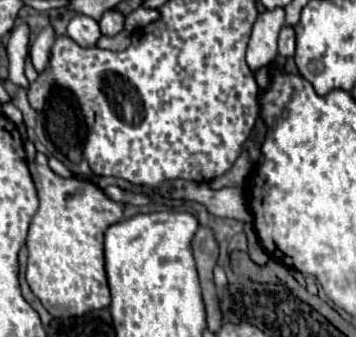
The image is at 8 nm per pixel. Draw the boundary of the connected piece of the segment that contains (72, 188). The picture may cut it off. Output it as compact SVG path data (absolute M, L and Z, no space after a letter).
M38 152L36 160L30 164L38 196L40 196L40 208L32 218L26 248L28 248L28 270L26 280L34 296L42 302L42 306L54 316L54 318L72 318L72 316L84 316L86 312L106 308L110 304L110 290L106 282L106 270L104 270L104 230L118 222L120 216L124 216L124 206L112 202L104 196L104 192L88 182L88 180L76 180L76 178L62 178L56 172L50 170L48 158Z

